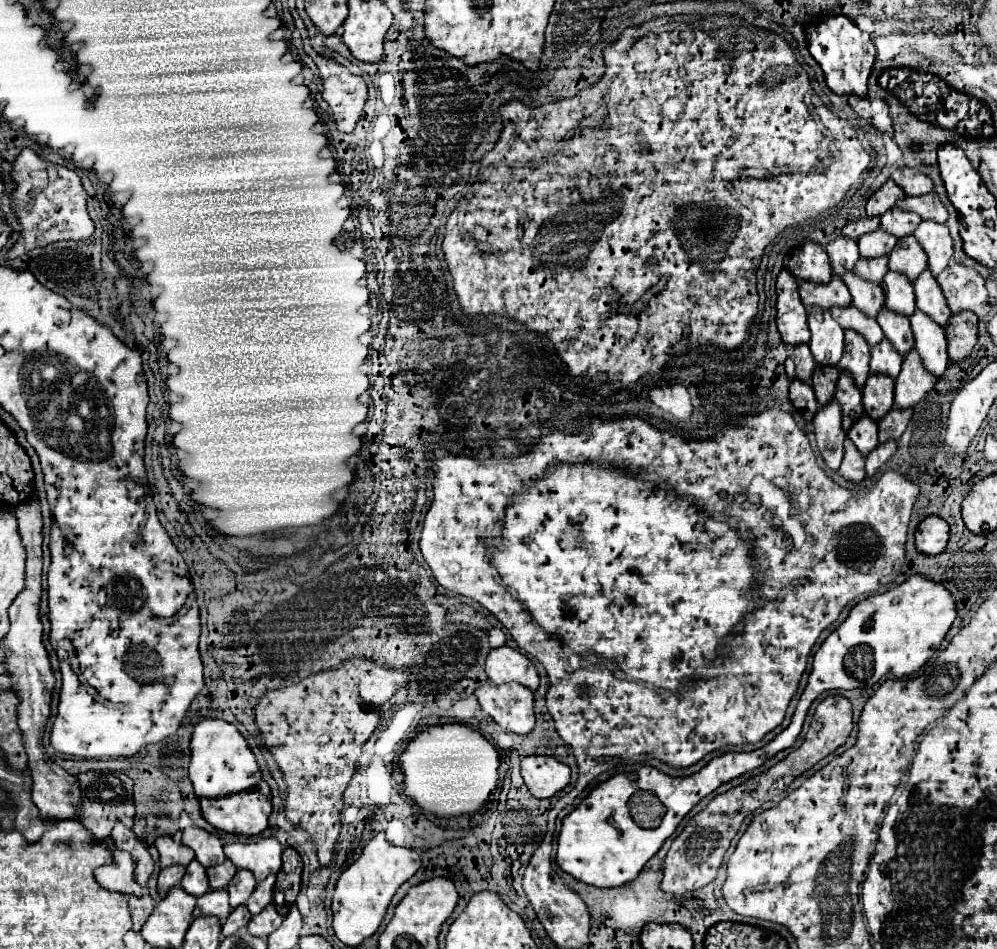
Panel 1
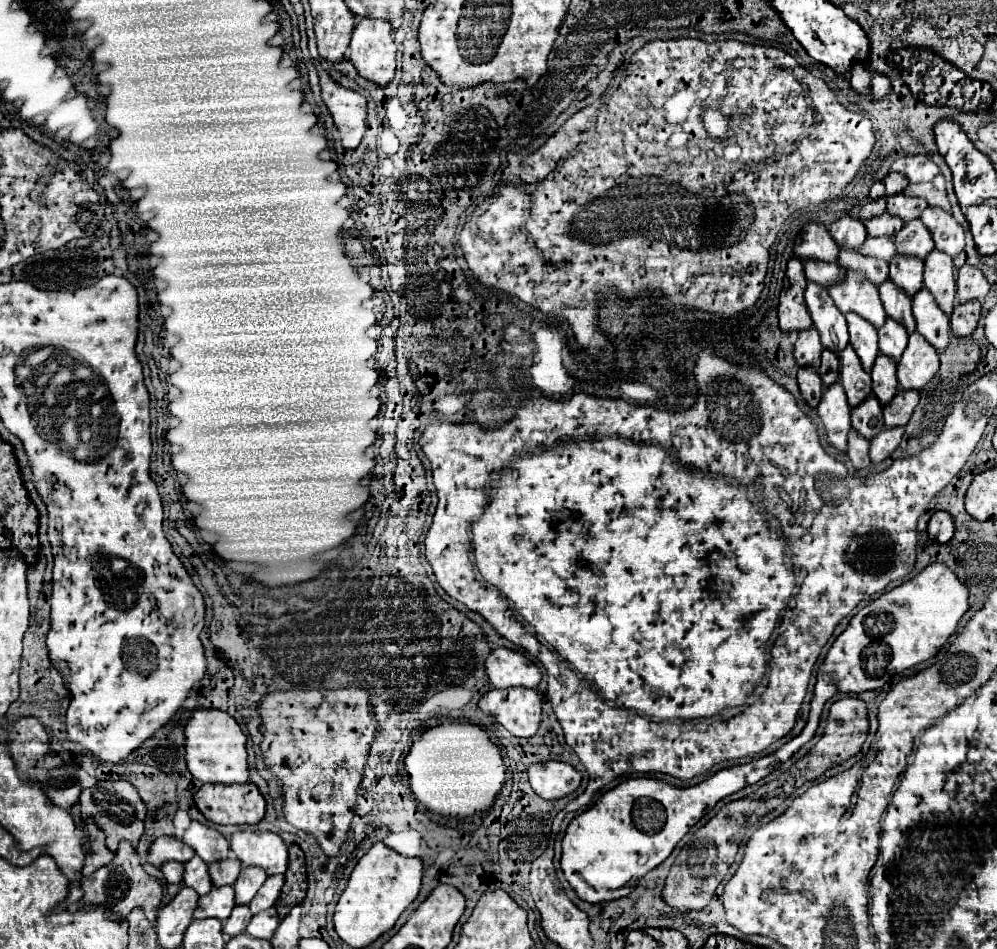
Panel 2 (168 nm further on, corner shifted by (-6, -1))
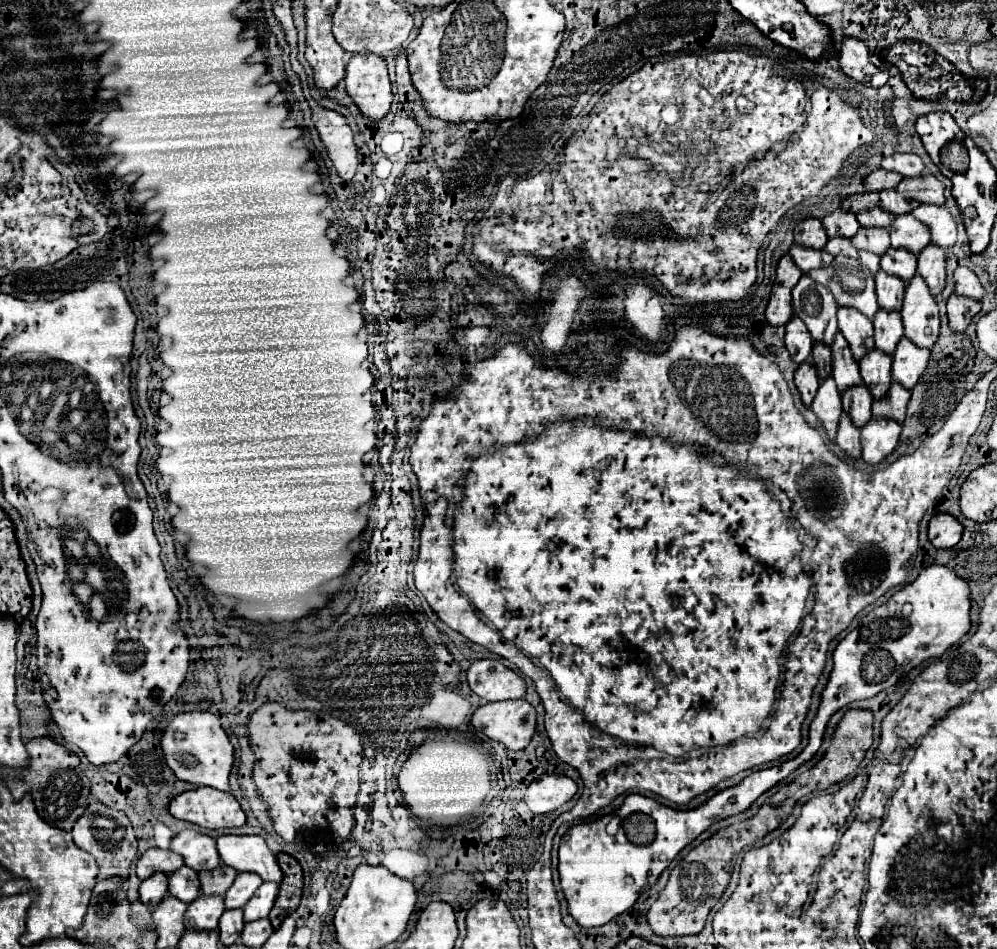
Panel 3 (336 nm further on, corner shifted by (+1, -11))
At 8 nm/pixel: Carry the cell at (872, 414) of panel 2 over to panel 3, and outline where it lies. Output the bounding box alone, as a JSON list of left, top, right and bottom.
[841,384,873,428]

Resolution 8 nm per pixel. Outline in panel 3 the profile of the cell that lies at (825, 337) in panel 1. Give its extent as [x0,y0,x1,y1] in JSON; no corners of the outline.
[793,274,839,346]

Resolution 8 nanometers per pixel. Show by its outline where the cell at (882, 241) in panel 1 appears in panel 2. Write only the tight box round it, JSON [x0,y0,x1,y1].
[864,214,904,238]

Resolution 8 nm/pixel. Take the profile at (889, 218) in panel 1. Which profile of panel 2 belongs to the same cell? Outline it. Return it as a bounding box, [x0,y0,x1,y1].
[888,194,928,222]

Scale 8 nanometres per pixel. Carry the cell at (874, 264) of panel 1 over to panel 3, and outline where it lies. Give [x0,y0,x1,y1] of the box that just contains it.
[851,228,891,256]

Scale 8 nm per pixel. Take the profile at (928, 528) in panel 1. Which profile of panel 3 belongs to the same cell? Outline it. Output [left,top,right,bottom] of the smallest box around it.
[929,514,963,548]

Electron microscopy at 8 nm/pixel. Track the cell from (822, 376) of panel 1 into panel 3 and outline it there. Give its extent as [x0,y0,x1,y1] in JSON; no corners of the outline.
[811,346,831,380]

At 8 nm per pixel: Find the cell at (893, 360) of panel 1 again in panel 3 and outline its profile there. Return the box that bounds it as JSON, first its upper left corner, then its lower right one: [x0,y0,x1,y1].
[873,310,903,354]

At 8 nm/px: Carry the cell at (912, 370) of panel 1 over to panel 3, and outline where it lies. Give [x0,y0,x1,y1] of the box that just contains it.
[893,336,929,388]

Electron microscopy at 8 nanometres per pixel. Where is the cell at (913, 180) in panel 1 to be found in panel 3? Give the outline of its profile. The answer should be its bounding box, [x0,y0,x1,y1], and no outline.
[881,152,925,176]

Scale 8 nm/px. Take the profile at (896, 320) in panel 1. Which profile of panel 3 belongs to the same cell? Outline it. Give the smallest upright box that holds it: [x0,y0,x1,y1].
[875,270,905,310]

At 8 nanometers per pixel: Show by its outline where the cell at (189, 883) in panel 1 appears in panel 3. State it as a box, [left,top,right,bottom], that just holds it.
[169,866,201,904]

